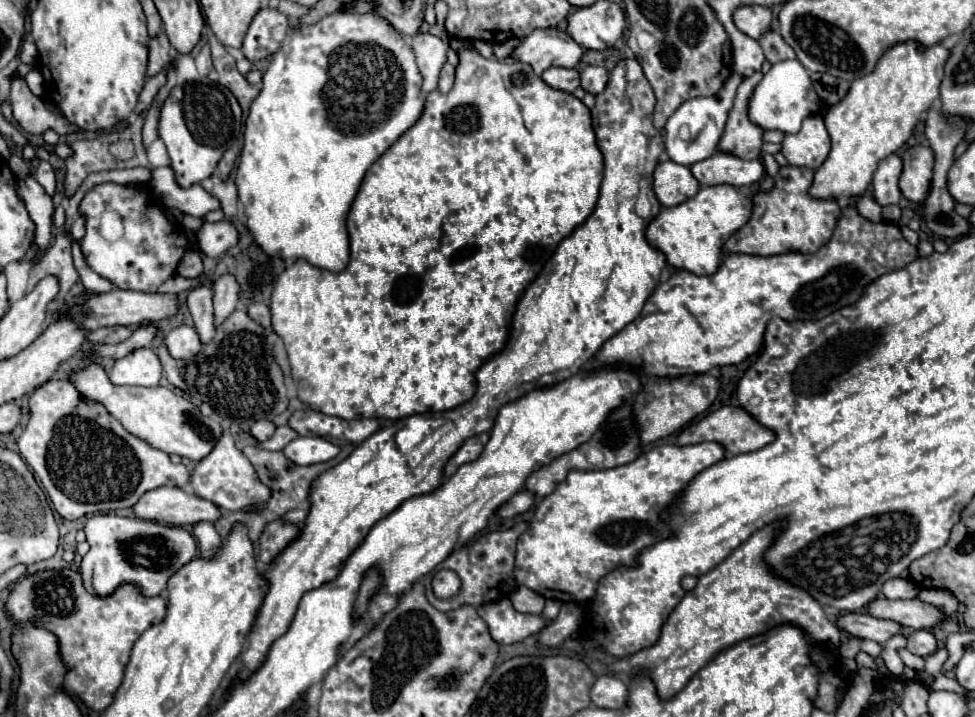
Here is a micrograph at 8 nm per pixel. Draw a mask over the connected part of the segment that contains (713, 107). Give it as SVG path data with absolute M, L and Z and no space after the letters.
M732 73L716 95L688 99L672 113L672 117L668 119L668 123L664 127L664 131L666 131L664 145L666 145L666 153L670 155L670 159L674 163L680 163L680 165L688 167L688 165L694 165L694 163L698 163L698 161L716 153L718 141L724 133L724 125L726 125L728 113L732 109L734 97L736 97L736 89L742 83L742 79L744 79L742 75Z

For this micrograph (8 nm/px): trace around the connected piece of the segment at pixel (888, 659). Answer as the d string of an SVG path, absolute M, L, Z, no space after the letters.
M894 635L882 649L882 659L884 659L888 671L894 673L894 675L902 675L902 671L904 671L904 663L898 655L898 649L902 649L902 647L906 647L906 637Z

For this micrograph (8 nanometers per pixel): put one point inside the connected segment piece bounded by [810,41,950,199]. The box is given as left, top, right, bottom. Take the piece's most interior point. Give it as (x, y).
(877, 116)

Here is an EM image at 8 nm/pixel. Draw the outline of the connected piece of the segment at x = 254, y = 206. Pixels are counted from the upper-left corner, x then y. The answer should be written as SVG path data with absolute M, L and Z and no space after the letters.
M340 9L336 13L330 13L322 17L320 21L312 25L298 25L290 29L290 39L282 43L282 47L274 53L268 69L262 77L262 91L250 105L250 113L246 119L246 131L244 131L244 149L240 153L240 165L236 169L236 185L240 201L246 207L248 215L248 229L254 235L256 243L268 253L278 255L282 259L294 257L294 259L306 259L312 265L328 271L344 271L350 259L350 243L348 243L348 231L346 231L346 217L350 211L350 205L360 189L360 183L364 179L364 173L368 167L404 133L408 131L422 115L424 111L424 93L420 89L422 75L416 65L414 51L406 37L396 31L384 17L378 13L350 13L346 9Z

